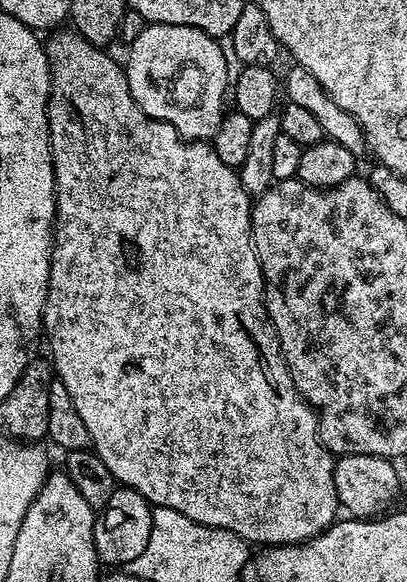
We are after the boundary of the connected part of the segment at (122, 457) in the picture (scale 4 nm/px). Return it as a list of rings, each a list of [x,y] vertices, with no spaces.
[[[57,29],[48,36],[47,50],[49,52],[49,152],[53,154],[53,176],[57,186],[57,221],[53,229],[53,256],[49,262],[49,288],[47,289],[47,301],[45,302],[45,322],[43,324],[43,335],[49,339],[49,347],[53,350],[51,362],[56,378],[67,385],[67,393],[71,393],[71,401],[75,401],[75,413],[83,425],[87,425],[89,442],[92,450],[111,469],[114,480],[122,487],[130,487],[139,492],[153,507],[166,507],[183,513],[183,517],[191,517],[191,521],[202,523],[208,527],[227,529],[235,533],[240,539],[250,545],[264,545],[265,547],[283,547],[286,545],[304,545],[310,539],[316,539],[324,535],[333,526],[338,518],[339,504],[335,493],[335,477],[333,476],[333,465],[335,456],[323,444],[321,444],[321,433],[317,429],[317,417],[312,407],[302,400],[301,394],[295,389],[291,373],[285,364],[285,358],[281,352],[281,342],[273,328],[273,322],[269,320],[269,314],[265,308],[265,278],[261,272],[261,263],[257,260],[257,250],[253,244],[253,209],[251,196],[245,192],[241,184],[240,174],[234,168],[223,165],[219,161],[219,153],[205,141],[190,141],[183,139],[171,125],[163,121],[151,118],[131,97],[124,66],[116,63],[108,54],[108,50],[96,47],[88,43],[83,36],[72,29]]]

